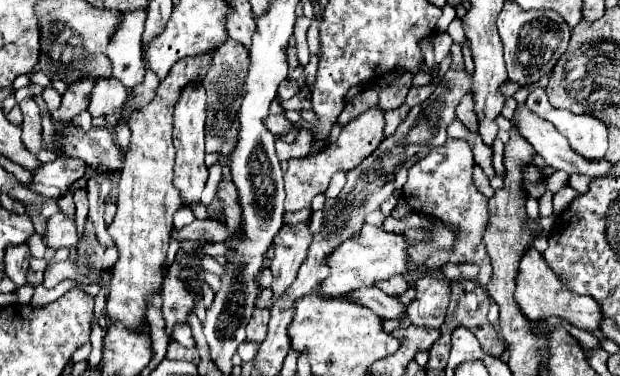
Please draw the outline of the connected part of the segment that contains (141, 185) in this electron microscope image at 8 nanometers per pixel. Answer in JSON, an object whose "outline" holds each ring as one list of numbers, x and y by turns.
{"outline":[[216,49,206,51,206,53,202,53,202,55,192,55,192,57,186,57,186,59,178,61,178,63,174,63,170,75,168,75,164,81,160,81,154,99,152,99,146,107,142,107,140,111,134,111,134,113,130,115,130,119,128,119,128,125,130,125,130,133,132,133,132,137,130,137,130,145,128,145,128,149,126,149,126,153,124,153,124,167,122,167,122,171,120,171,120,187,118,187,120,191,118,191,118,201,116,201,118,211,116,211,116,217,114,217,112,225,108,227,112,239,116,241,116,247,118,247,118,251,120,251,120,259,116,261,114,275,112,275,112,281,110,281,108,303,106,303,106,315,108,315,112,321,120,321,120,323,124,323,124,325,130,327,130,329,132,329,132,327,134,327,134,329,142,329,142,327,146,327,146,301,144,301,144,299,146,299,148,295,154,295,158,289,162,289,162,277,164,277,164,273,162,273,162,263,164,263,164,259,166,259,166,249,168,249,168,241,170,241,172,215,174,215,174,213,180,209,180,205,182,205,182,203,180,203,178,189,172,185,172,179,174,179,174,157,176,157,176,149,174,149,174,143,172,143,172,121,174,121,172,113,174,113,174,105,176,105,176,101,180,99,180,93,182,93,184,87,196,87,196,85,200,85,200,83,204,81,206,73,208,73,208,69,210,69,210,65,212,65,212,57,210,57,210,55,212,55,214,51,216,51]]}

